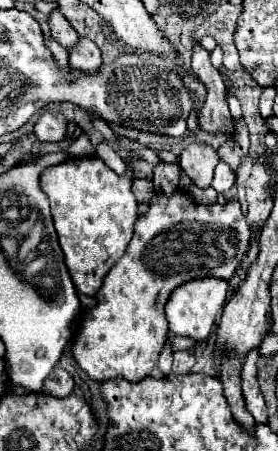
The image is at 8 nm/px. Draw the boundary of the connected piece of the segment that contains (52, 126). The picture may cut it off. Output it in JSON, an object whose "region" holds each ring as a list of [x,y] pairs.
{"region":[[[44,111],[34,125],[34,133],[40,141],[62,141],[66,137],[66,117],[60,111]]]}

